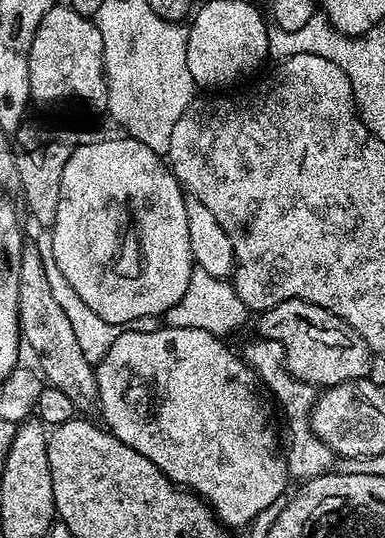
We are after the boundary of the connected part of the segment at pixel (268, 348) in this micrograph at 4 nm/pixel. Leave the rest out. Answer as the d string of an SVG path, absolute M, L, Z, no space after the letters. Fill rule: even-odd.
M253 337L253 342L248 342L242 349L242 357L252 371L260 379L263 389L284 409L284 422L288 425L288 438L286 442L286 457L288 460L288 472L293 479L296 478L320 478L327 470L334 466L332 449L312 430L312 405L318 397L317 387L310 386L296 379L285 366L284 346L274 340Z

